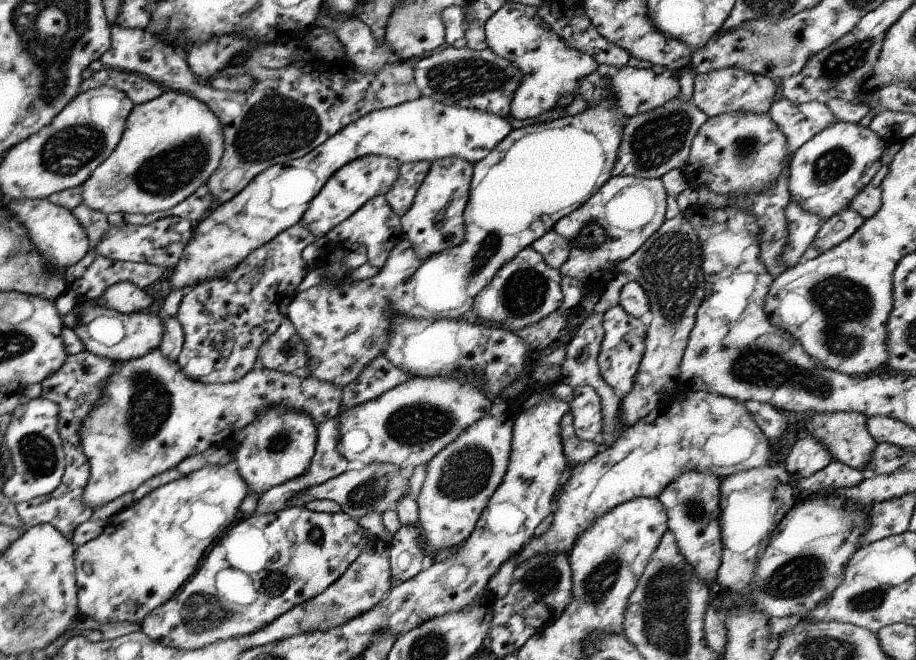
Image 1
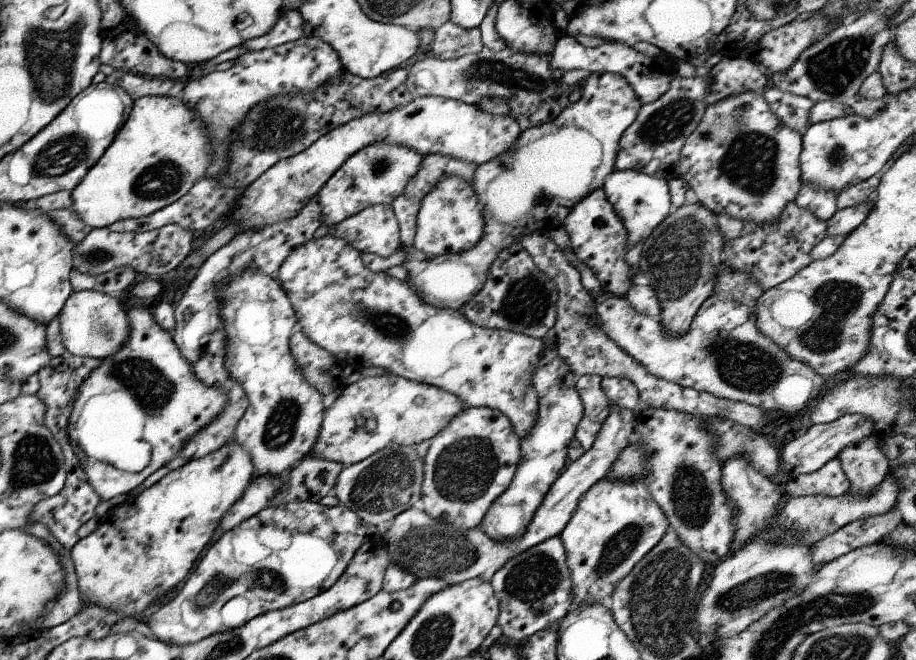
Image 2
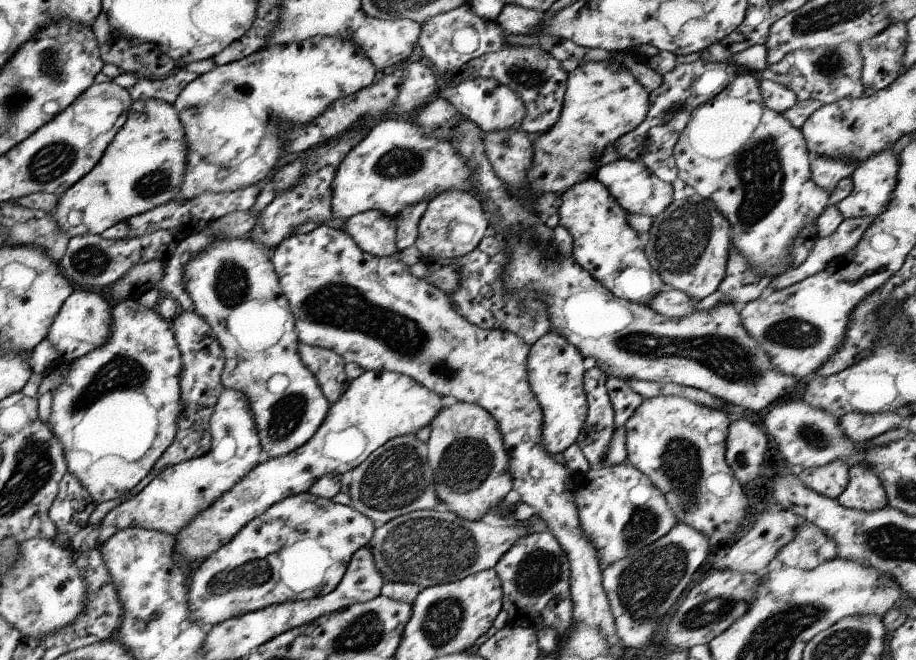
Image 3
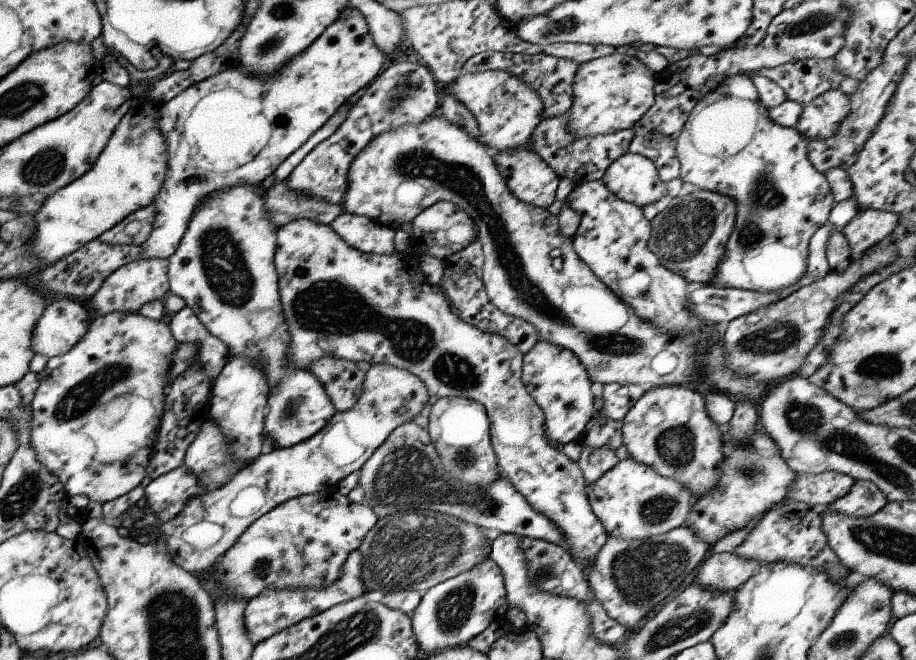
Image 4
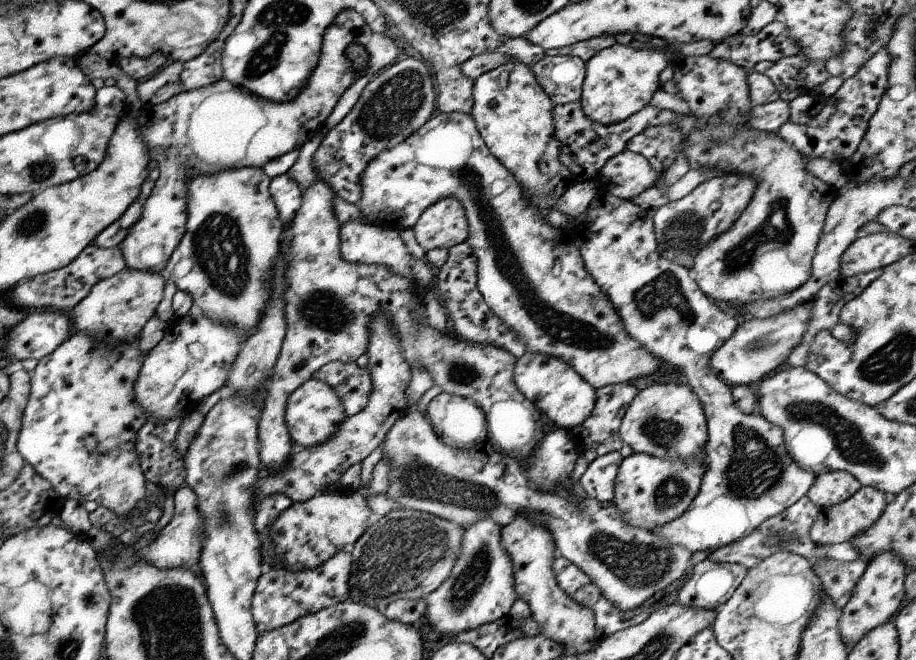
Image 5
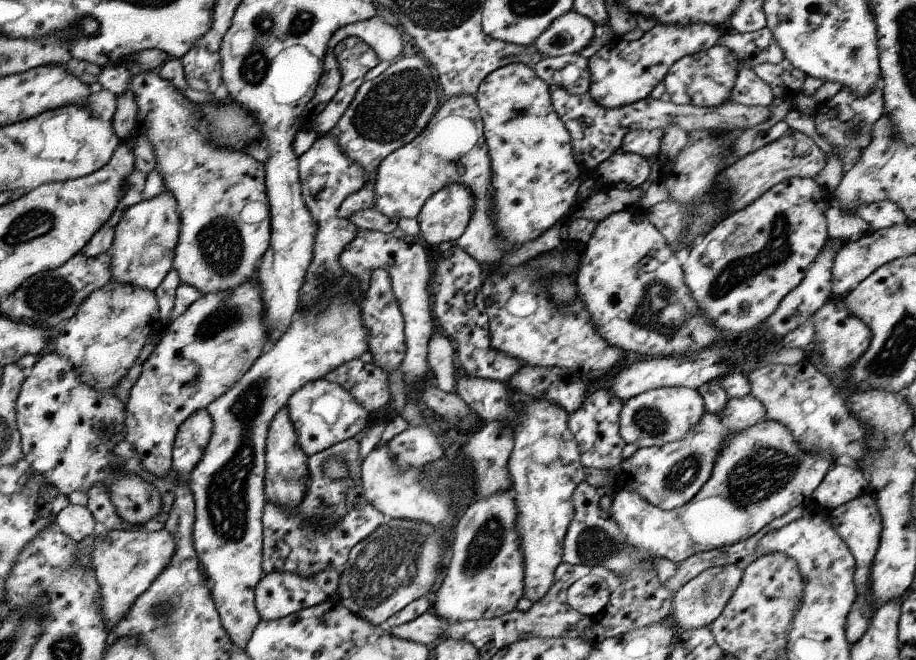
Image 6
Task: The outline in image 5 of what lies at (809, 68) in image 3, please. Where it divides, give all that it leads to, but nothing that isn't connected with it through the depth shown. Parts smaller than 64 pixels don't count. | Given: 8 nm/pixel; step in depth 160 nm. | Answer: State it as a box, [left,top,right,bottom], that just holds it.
[751,55,829,103]

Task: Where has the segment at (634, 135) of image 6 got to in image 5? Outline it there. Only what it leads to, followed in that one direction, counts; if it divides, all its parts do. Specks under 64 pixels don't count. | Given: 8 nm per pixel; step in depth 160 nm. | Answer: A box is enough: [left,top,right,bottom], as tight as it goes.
[625,124,683,177]

